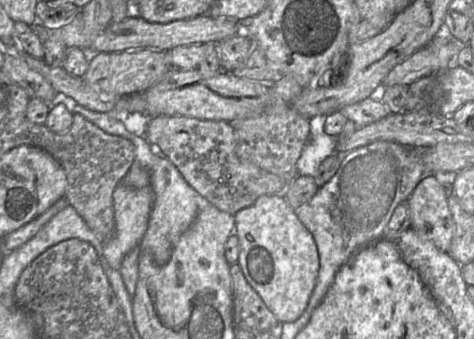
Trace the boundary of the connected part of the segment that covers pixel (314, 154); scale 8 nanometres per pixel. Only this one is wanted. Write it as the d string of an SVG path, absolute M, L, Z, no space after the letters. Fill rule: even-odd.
M321 133L309 137L296 164L297 176L314 176L319 164L328 156L336 153L337 138Z

